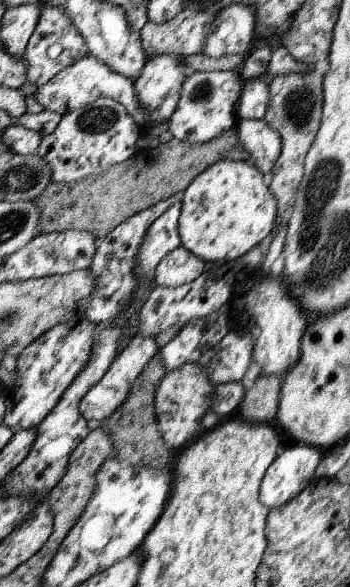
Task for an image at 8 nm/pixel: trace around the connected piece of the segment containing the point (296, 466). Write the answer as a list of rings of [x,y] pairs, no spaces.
[[[292,442],[283,446],[277,458],[269,465],[259,489],[260,501],[270,510],[283,506],[293,500],[306,486],[315,479],[315,470],[324,457],[325,452],[317,447]]]

